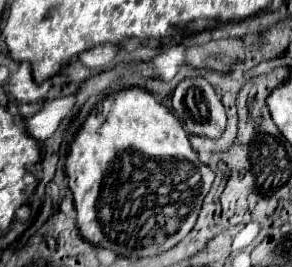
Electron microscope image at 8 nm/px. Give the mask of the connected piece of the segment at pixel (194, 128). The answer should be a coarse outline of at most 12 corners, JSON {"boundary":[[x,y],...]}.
{"boundary":[[202,76],[182,80],[172,108],[192,136],[220,138],[222,100]]}

